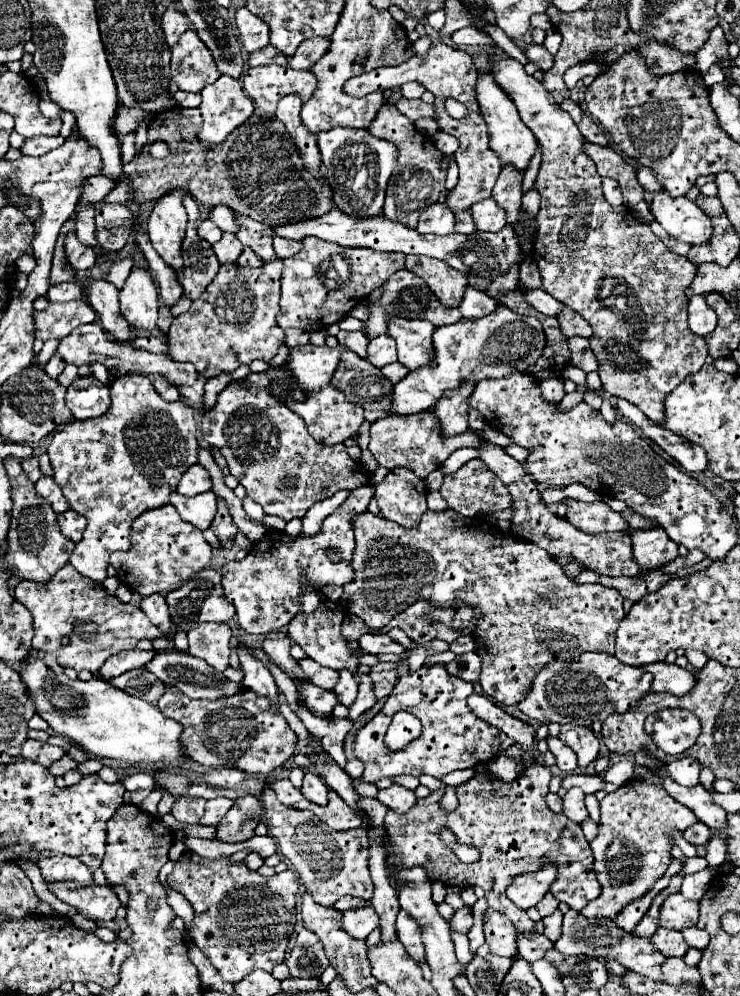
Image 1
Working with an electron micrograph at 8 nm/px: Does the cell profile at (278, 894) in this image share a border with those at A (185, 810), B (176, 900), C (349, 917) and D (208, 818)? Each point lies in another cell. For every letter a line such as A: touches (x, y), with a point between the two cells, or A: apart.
A: apart
B: touches (190, 905)
C: apart
D: apart

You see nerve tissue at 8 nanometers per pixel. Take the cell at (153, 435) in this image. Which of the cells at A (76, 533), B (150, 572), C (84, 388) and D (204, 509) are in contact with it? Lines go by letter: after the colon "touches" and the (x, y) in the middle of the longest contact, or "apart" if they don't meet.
A: touches (85, 522)
B: touches (131, 530)
C: touches (101, 415)
D: touches (171, 494)

